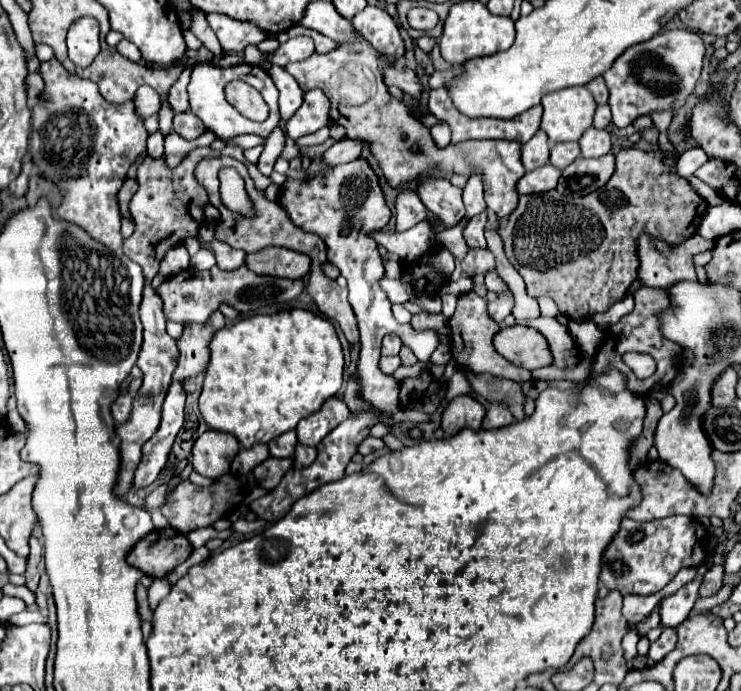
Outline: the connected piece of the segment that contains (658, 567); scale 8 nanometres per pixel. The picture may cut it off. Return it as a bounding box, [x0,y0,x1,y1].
[599,515,709,595]

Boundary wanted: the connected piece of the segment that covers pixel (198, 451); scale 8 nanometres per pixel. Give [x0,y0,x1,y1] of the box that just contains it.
[191,431,239,479]

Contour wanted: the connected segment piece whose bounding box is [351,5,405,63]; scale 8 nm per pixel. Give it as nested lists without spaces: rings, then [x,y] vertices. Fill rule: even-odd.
[[[367,5],[351,19],[351,25],[355,33],[365,41],[371,41],[379,57],[385,57],[389,63],[395,63],[405,55],[405,45],[399,27],[385,9]]]

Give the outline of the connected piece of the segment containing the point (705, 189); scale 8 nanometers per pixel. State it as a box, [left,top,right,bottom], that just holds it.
[689,177,725,205]

